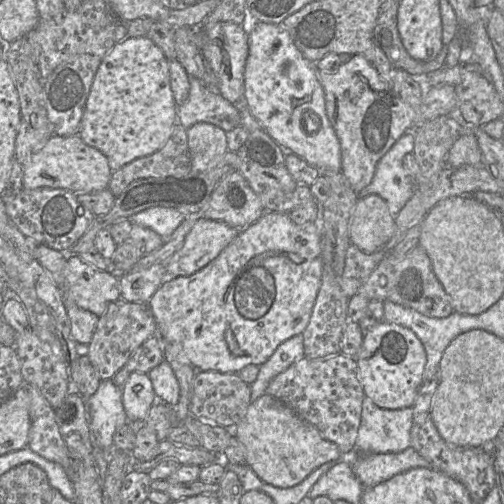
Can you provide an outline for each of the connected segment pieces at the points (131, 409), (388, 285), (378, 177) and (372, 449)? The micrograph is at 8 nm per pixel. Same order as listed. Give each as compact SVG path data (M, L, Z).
M132 372L122 386L122 402L128 422L144 421L156 401L148 373Z
M420 246L413 248L404 257L385 256L357 294L369 301L391 301L431 318L446 318L454 311L448 295L433 272L428 255Z
M404 133L378 161L372 181L358 193L358 198L370 194L380 196L396 217L415 190L415 182L403 167L403 157L413 151L414 133Z
M364 397L355 450L360 454L401 452L411 446L412 425L412 408L382 409Z

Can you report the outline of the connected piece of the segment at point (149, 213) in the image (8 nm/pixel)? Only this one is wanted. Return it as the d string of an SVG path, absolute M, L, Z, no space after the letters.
M155 206L145 209L128 219L132 224L154 230L163 240L166 240L186 218L187 215L174 208Z

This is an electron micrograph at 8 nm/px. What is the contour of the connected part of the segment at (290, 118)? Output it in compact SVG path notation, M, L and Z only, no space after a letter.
M258 22L248 34L248 57L244 70L244 97L251 114L286 152L303 158L321 172L341 172L341 151L325 107L324 89L316 65L306 59L282 24Z

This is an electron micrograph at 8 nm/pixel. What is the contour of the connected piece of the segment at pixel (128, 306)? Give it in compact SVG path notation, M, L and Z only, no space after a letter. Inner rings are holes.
M118 299L111 303L97 322L91 342L88 345L88 357L97 370L101 380L112 379L113 376L129 360L133 352L148 338L157 335L157 323L148 303L127 302Z

